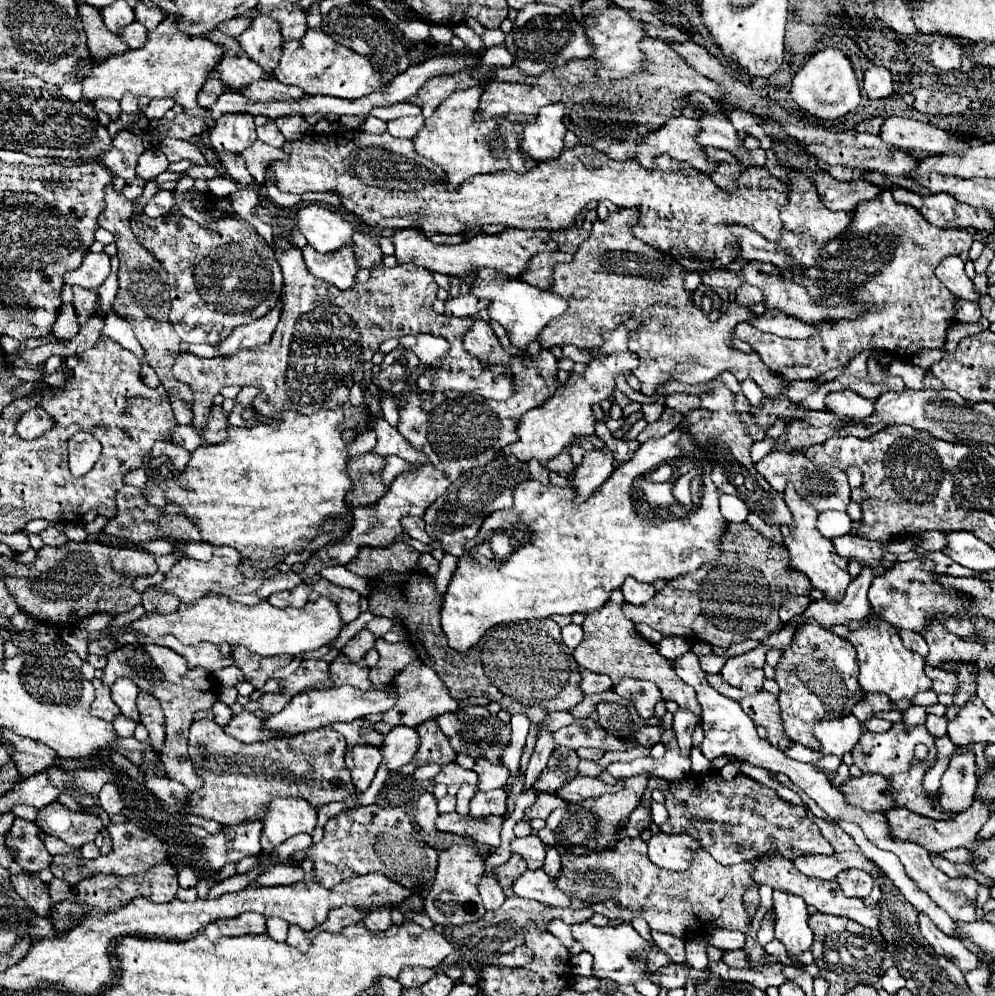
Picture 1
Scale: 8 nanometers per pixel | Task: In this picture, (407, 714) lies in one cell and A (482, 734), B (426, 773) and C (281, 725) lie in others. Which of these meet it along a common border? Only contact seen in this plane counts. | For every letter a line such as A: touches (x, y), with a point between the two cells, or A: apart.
A: touches (447, 712)
B: apart
C: touches (396, 697)

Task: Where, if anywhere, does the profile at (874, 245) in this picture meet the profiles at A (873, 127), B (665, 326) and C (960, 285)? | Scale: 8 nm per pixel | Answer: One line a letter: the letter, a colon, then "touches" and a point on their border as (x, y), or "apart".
A: apart
B: touches (765, 362)
C: touches (940, 279)

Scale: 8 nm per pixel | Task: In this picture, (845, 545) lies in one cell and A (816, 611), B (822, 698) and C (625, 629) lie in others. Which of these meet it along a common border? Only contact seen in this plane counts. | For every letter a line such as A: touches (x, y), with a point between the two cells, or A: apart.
A: touches (870, 568)
B: apart
C: apart

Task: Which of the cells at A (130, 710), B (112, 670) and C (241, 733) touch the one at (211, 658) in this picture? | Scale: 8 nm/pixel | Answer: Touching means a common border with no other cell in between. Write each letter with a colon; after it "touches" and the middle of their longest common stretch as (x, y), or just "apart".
A: apart
B: touches (183, 657)
C: apart

